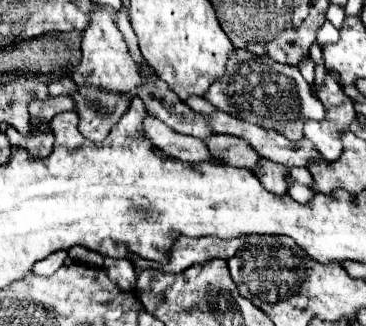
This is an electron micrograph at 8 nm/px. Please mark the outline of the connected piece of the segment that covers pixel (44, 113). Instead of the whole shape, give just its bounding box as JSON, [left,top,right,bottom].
[29,96,75,126]

